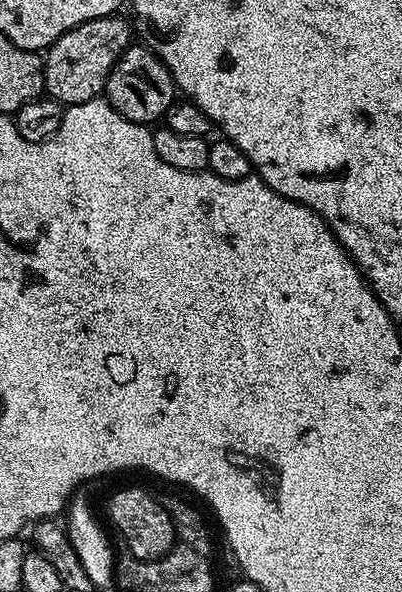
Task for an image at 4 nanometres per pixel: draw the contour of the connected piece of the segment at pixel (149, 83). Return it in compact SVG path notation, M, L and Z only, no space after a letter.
M133 44L117 60L105 91L107 103L125 120L152 124L164 117L177 100L177 87L169 68L154 54L146 44Z

